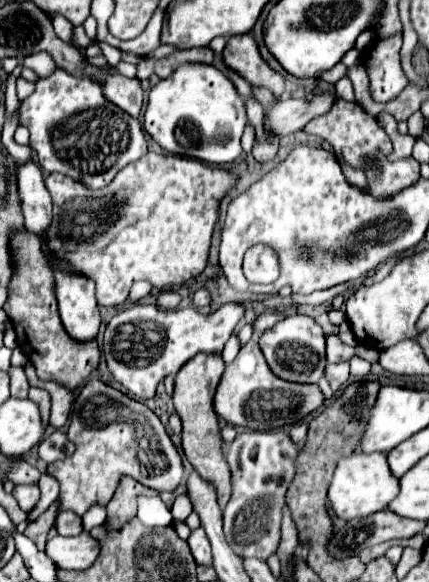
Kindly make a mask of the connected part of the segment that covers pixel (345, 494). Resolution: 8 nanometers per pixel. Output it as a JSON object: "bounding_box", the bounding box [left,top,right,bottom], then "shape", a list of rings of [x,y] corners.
{"bounding_box":[328,452,398,520],"shape":[[[352,452],[350,456],[344,456],[338,460],[330,490],[328,490],[328,502],[334,508],[336,516],[344,520],[354,520],[354,518],[364,518],[368,514],[374,514],[378,510],[384,510],[394,496],[398,496],[398,478],[390,472],[386,454],[382,452]]]}

